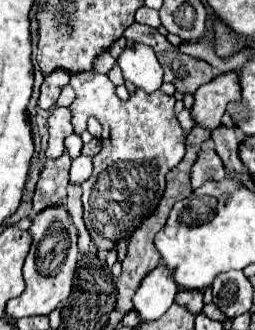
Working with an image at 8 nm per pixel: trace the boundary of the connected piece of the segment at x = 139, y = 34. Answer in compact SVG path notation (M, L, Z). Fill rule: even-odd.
M133 24L131 28L127 28L125 38L151 46L159 58L161 68L165 70L165 82L173 82L177 92L181 92L181 94L187 94L187 92L195 94L195 90L201 84L207 84L209 80L215 78L213 68L205 60L181 54L155 28L149 28L143 24Z

